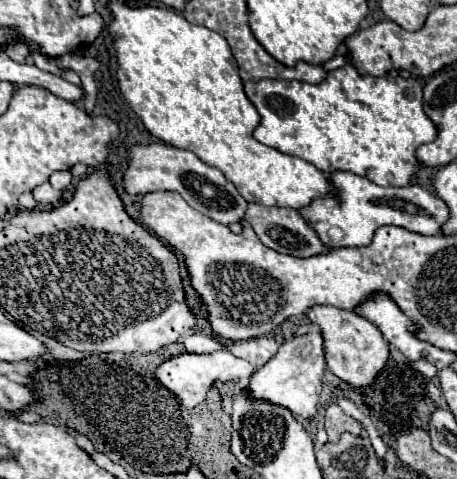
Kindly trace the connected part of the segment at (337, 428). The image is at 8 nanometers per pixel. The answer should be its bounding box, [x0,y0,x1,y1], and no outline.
[325,404,363,442]

